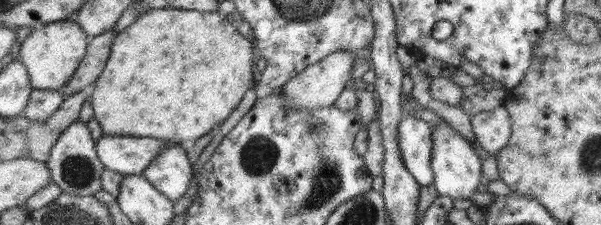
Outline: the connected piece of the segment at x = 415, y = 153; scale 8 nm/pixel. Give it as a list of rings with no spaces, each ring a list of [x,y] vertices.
[[[406,113],[398,126],[398,141],[406,169],[414,179],[422,186],[434,184],[434,125]]]

